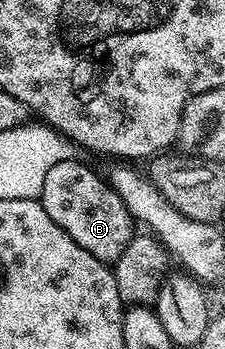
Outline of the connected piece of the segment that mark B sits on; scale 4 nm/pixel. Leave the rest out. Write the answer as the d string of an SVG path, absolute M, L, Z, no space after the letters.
M72 157L65 161L57 161L53 169L45 177L41 205L85 253L93 253L102 263L114 265L125 245L129 245L133 234L133 220L125 205L106 178L103 179L91 167L78 163Z

